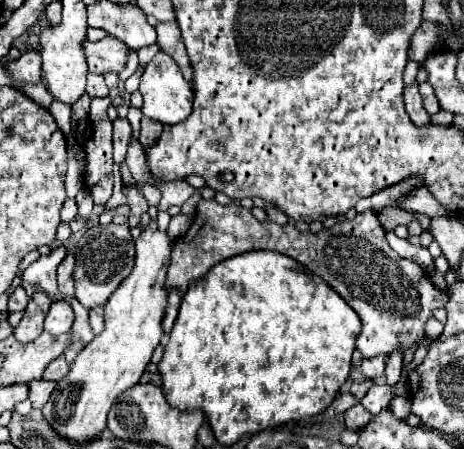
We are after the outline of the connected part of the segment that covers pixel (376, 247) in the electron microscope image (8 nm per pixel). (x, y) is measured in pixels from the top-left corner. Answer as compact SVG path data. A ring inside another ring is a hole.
M201 200L197 204L197 216L187 230L185 236L173 244L173 254L171 254L171 266L167 274L167 288L181 288L181 292L187 290L189 282L203 278L215 264L249 252L249 250L273 250L281 252L285 256L295 258L301 266L305 266L309 272L321 276L337 294L347 300L347 304L357 312L357 316L363 322L363 330L357 338L357 350L363 354L363 358L373 358L379 354L389 356L395 350L407 352L413 346L419 346L423 340L427 340L425 334L425 322L433 316L435 308L445 308L447 304L447 292L439 290L433 286L427 274L423 274L423 268L411 260L401 258L395 250L385 240L385 230L377 220L377 214L373 210L367 210L363 214L357 214L357 218L347 220L347 222L337 222L331 228L323 228L321 232L299 232L293 224L279 226L271 220L259 222L251 210L235 204L221 206L217 200Z

